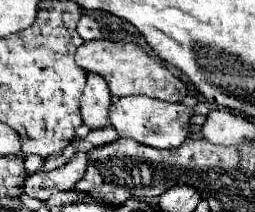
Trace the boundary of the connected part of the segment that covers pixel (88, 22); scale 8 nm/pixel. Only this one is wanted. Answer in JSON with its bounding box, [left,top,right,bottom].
[78,16,102,40]

